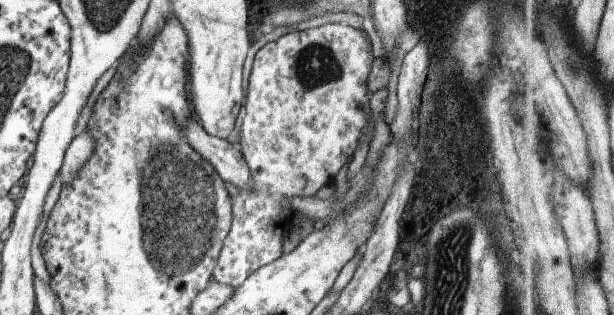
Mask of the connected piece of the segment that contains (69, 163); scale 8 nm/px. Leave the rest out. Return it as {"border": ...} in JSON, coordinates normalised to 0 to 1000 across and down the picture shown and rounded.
{"border":[[[143,416],[134,419],[116,448],[106,479],[98,540],[103,587],[111,587],[124,562],[127,537],[147,505],[147,492],[153,486],[153,460],[156,460],[156,441],[147,435]]]}

